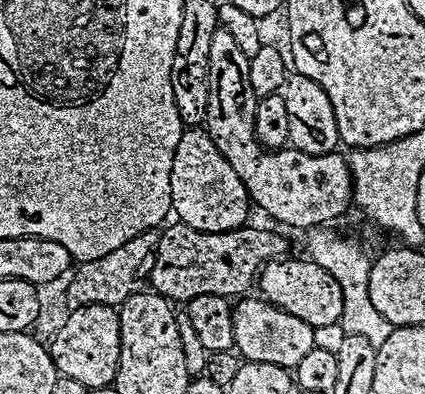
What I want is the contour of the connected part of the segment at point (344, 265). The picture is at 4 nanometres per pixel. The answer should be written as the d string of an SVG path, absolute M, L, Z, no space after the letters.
M326 225L314 227L308 232L310 243L309 251L307 251L308 258L312 259L315 265L327 269L327 273L331 273L331 277L335 277L335 281L343 293L340 330L343 329L342 332L345 335L363 337L365 340L371 341L371 345L376 348L383 345L383 341L387 341L387 337L391 337L395 325L391 321L387 321L387 317L383 317L379 313L379 309L375 309L374 303L371 302L371 289L369 288L371 255L368 255L363 248L356 247L347 236L332 231L333 229L332 226Z

